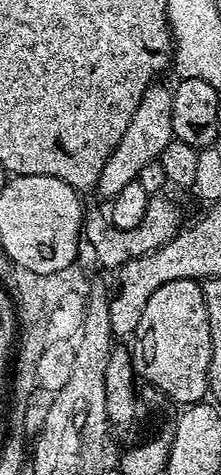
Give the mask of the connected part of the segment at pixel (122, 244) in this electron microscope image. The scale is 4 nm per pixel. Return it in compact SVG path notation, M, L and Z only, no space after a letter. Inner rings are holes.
M154 195L149 198L146 212L142 217L142 223L130 229L116 228L111 220L98 209L90 209L85 212L82 235L85 242L94 249L97 261L108 269L118 269L129 258L138 258L144 254L152 253L156 249L177 236L183 223L177 205L170 201L166 195Z

